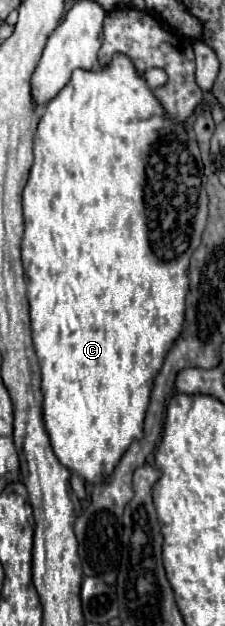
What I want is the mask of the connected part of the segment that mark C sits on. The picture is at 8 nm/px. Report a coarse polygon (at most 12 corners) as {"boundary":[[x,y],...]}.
{"boundary":[[133,61],[45,105],[21,243],[43,417],[143,437],[209,213]]}

